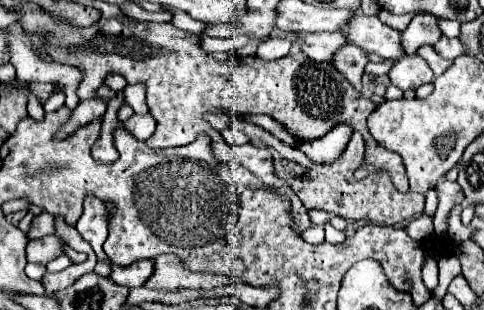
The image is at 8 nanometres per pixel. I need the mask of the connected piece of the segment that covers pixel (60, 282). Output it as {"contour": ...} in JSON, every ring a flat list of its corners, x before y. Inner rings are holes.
{"contour":[[91,254,83,264,71,264,69,268,65,268,65,270,61,270,61,272,57,272,57,274,47,272,47,274,43,276,45,292,47,292,47,294,55,294,55,292,71,286,73,282,77,282,83,274,93,272,93,268,95,268,95,254]]}

